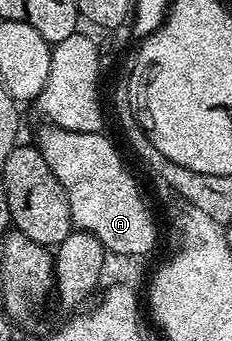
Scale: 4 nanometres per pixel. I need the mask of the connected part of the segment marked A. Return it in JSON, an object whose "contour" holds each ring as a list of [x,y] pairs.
{"contour":[[[59,125],[44,126],[39,135],[37,146],[54,176],[61,182],[69,198],[72,224],[82,231],[97,237],[106,252],[127,257],[137,257],[149,252],[157,241],[157,225],[142,191],[127,169],[114,143],[101,131],[73,131]]]}

